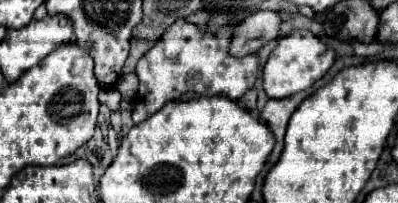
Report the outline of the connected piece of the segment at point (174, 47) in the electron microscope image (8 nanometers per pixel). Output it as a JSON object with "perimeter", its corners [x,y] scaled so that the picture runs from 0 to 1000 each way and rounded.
{"perimeter":[[[467,99],[437,108],[412,158],[402,207],[392,207],[392,227],[372,246],[342,325],[352,443],[332,542],[337,611],[377,581],[417,502],[442,493],[467,453],[487,453],[503,473],[568,473],[578,493],[598,493],[618,443],[628,443],[648,384],[648,286],[643,266],[628,266],[618,286],[583,286],[573,266],[578,167],[583,118],[563,128],[548,167],[533,167],[503,158],[487,118]]]}

